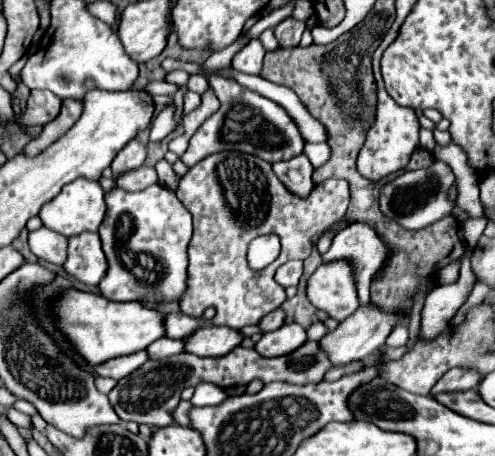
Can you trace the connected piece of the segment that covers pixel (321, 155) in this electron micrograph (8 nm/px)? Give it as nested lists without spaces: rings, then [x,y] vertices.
[[[308,142],[304,146],[304,154],[308,156],[308,160],[312,162],[314,168],[320,168],[330,158],[330,148],[328,148],[326,142],[322,142],[322,144],[310,144]]]

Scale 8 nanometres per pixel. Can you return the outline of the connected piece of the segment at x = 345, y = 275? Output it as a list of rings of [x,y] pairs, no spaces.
[[[344,260],[322,264],[308,278],[308,300],[338,322],[350,318],[360,306],[350,264]]]

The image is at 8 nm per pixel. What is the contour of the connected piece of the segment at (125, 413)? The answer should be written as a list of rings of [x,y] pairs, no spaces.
[[[308,340],[300,348],[296,348],[290,354],[278,356],[278,358],[266,358],[260,356],[254,348],[234,348],[226,356],[216,356],[216,358],[200,358],[194,354],[178,354],[170,356],[166,360],[148,360],[142,364],[142,368],[134,370],[130,376],[122,378],[116,388],[108,394],[110,404],[118,418],[122,422],[138,422],[138,424],[148,424],[154,428],[170,426],[174,420],[170,412],[178,406],[180,402],[180,392],[186,386],[196,386],[198,382],[214,382],[222,388],[234,386],[234,384],[248,384],[254,378],[260,378],[262,382],[292,382],[292,384],[312,384],[312,382],[322,382],[326,372],[332,368],[330,358],[326,352],[322,352],[320,342]]]

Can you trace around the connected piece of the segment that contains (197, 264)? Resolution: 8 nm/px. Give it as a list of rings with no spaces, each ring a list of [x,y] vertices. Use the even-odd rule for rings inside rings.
[[[218,152],[218,154],[210,154],[206,160],[200,160],[180,180],[176,196],[194,218],[194,234],[188,246],[188,258],[190,258],[188,290],[180,300],[180,308],[186,316],[202,320],[204,324],[228,326],[234,330],[248,324],[258,324],[262,316],[282,306],[282,302],[286,300],[286,292],[274,280],[274,272],[290,258],[302,258],[302,260],[308,258],[312,252],[310,238],[316,236],[318,232],[324,232],[334,222],[338,222],[346,214],[348,200],[350,200],[346,180],[336,180],[336,178],[318,184],[310,192],[310,196],[302,200],[286,190],[286,186],[274,174],[272,164],[266,164],[264,160],[258,160],[258,156],[250,156],[244,152]],[[262,234],[276,234],[282,242],[282,252],[270,266],[262,270],[252,270],[246,260],[246,250],[248,244]],[[208,306],[216,306],[216,316],[212,320],[202,318]]]

